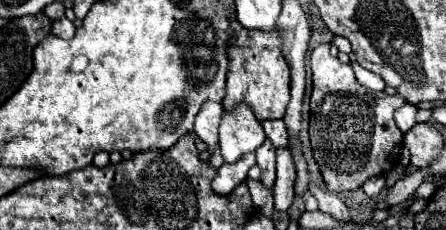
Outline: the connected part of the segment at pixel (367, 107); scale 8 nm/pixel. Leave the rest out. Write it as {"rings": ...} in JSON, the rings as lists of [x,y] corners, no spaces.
{"rings":[[[322,43],[312,51],[310,57],[312,67],[312,97],[310,97],[310,145],[314,159],[320,167],[322,181],[328,191],[354,191],[364,185],[366,179],[384,175],[386,171],[394,169],[394,163],[402,151],[402,131],[394,123],[394,111],[400,109],[406,101],[400,95],[386,95],[370,91],[362,87],[354,79],[354,71],[350,63],[342,63],[338,57],[330,55],[330,43]]]}

